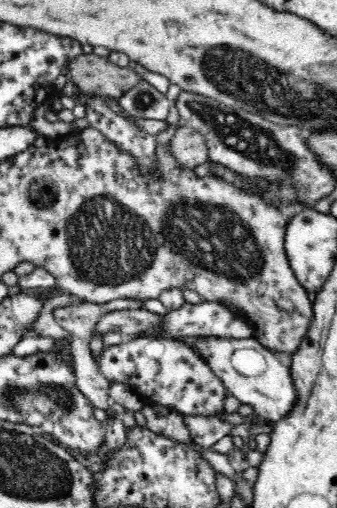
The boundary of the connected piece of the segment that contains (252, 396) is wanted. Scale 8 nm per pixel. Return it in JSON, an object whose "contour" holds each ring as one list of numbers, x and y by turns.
{"contour":[[196,335,185,343,194,355,206,362,215,379,222,382,226,393,233,395,241,404,250,406,260,419,275,422,290,409,295,397,291,371,280,364,274,352,258,339]]}

